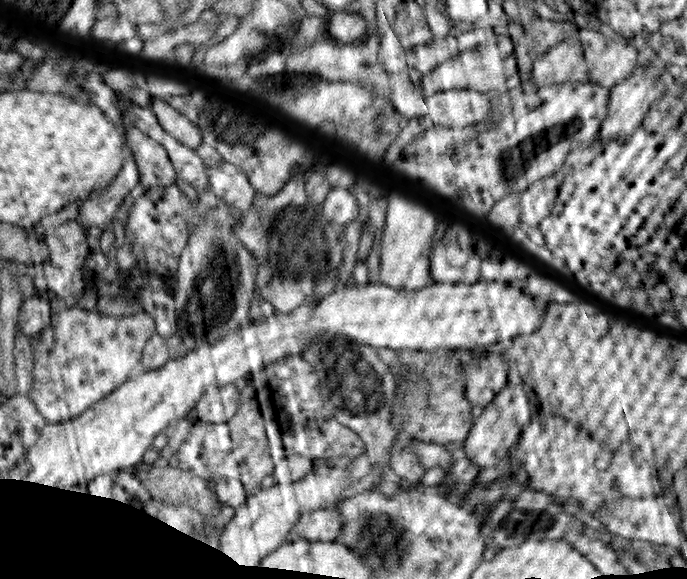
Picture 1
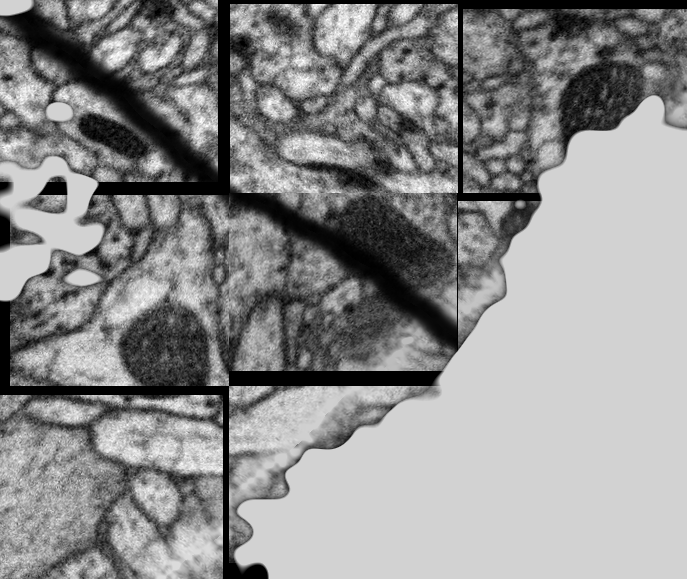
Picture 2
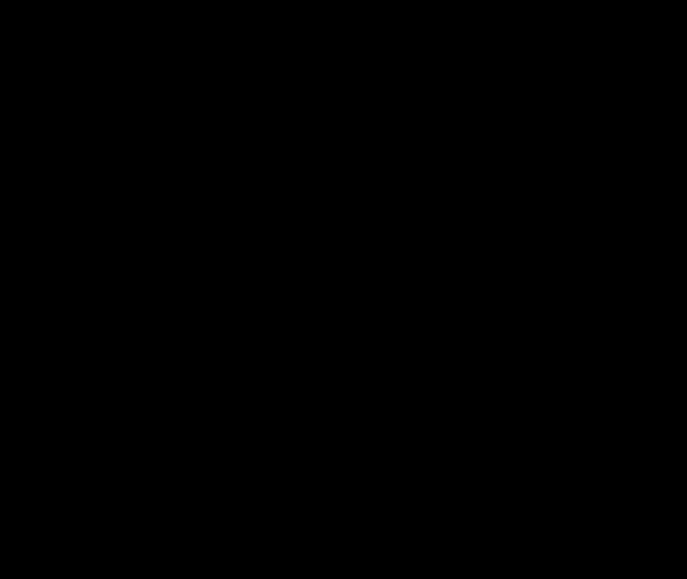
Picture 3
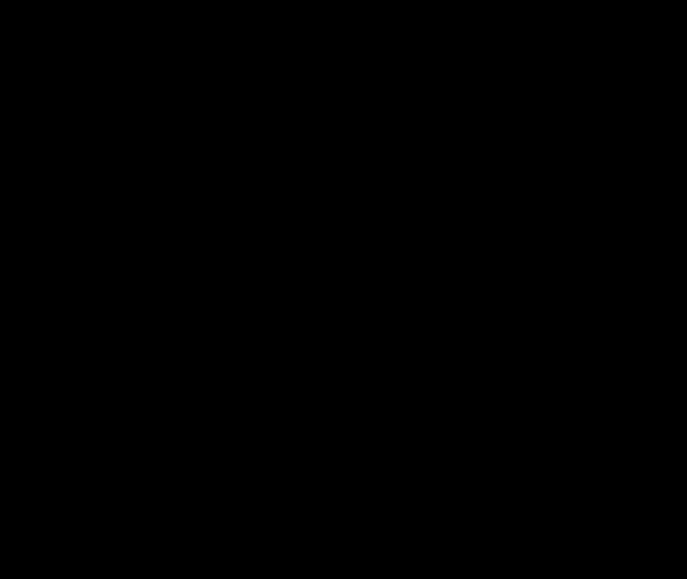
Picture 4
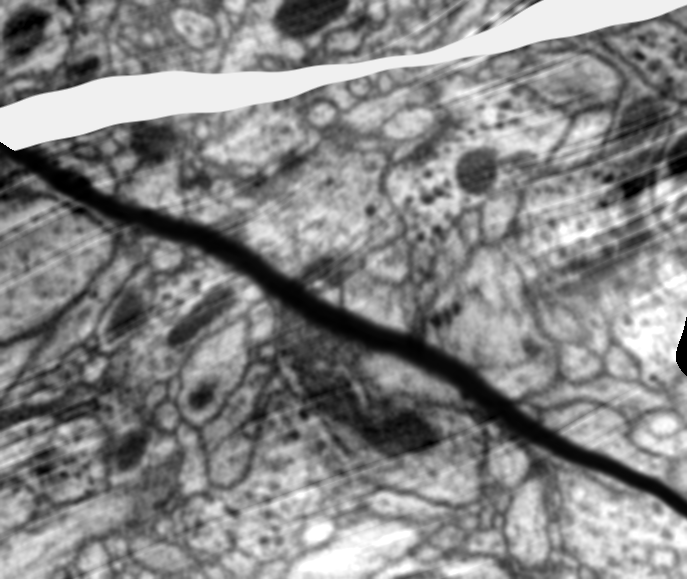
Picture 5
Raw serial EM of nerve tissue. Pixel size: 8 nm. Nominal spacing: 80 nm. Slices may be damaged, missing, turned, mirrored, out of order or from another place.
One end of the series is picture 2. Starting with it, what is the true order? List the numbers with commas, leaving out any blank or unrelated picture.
2, 1, 5

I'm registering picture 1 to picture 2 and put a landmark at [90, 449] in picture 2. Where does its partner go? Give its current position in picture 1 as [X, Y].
[557, 325]

